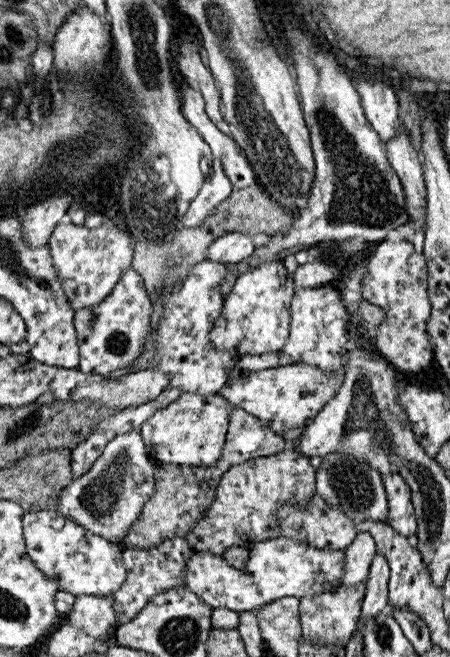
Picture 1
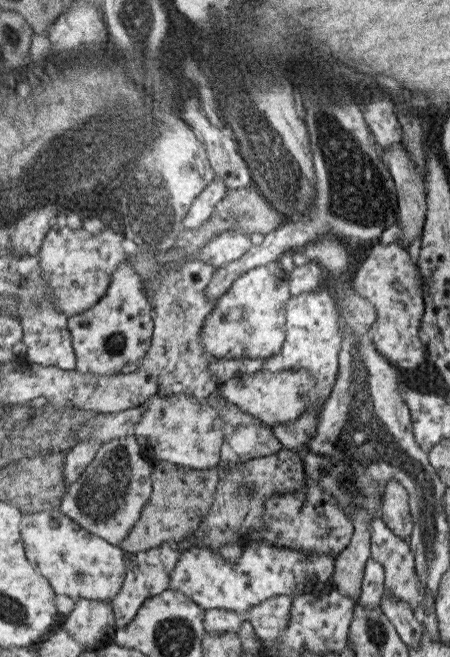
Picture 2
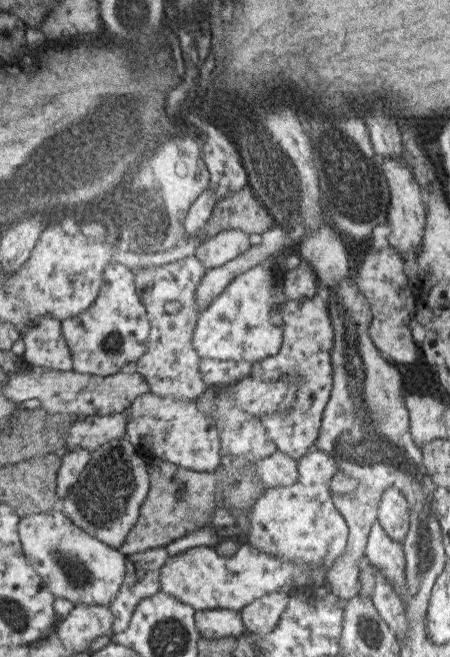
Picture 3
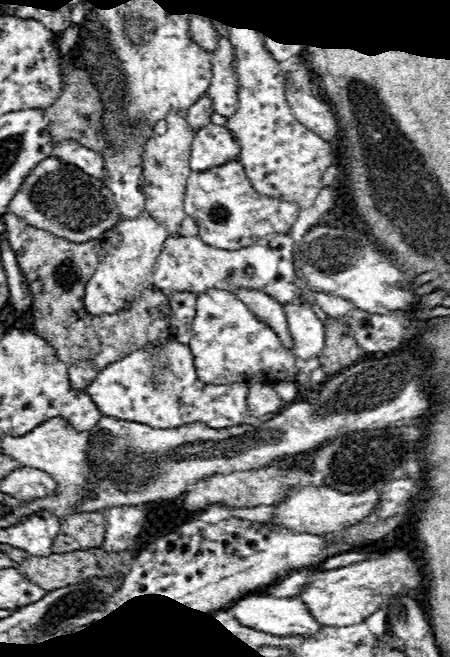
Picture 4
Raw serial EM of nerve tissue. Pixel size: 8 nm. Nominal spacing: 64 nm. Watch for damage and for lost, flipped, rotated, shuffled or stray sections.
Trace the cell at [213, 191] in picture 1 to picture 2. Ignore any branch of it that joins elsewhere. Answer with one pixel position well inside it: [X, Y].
[203, 207]

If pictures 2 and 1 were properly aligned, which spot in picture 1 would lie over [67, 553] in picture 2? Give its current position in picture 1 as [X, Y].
[67, 553]

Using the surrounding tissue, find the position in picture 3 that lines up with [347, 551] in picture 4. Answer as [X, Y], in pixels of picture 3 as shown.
[441, 195]

